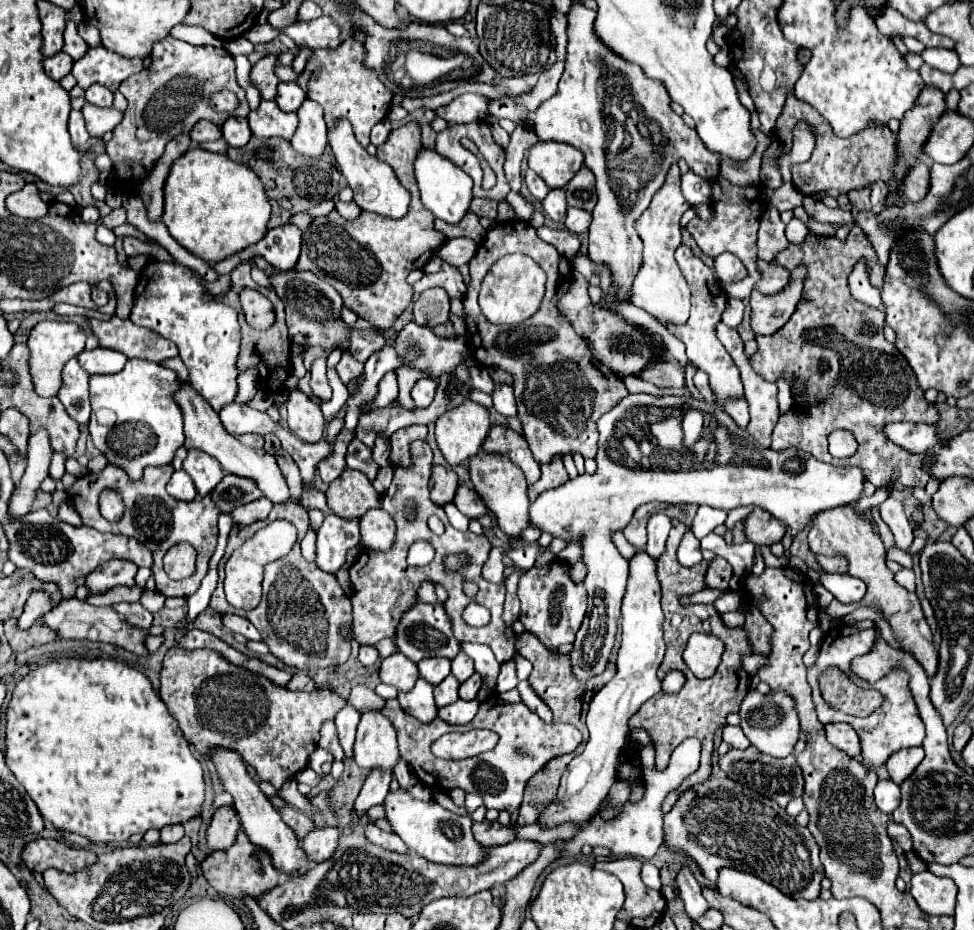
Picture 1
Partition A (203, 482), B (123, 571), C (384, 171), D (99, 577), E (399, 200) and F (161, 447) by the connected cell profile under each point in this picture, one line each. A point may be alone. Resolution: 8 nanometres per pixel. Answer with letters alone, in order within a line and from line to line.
A
B D
C E
F

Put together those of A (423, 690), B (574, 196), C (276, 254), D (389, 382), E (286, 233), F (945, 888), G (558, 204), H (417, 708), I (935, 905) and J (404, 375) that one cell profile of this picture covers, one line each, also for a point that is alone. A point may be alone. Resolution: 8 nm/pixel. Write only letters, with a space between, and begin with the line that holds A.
A H
B
C E
D
F I
G
J

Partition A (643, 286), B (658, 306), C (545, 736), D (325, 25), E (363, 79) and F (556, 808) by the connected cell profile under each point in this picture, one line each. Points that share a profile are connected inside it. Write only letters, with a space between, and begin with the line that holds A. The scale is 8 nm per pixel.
A B
C
D
E
F

